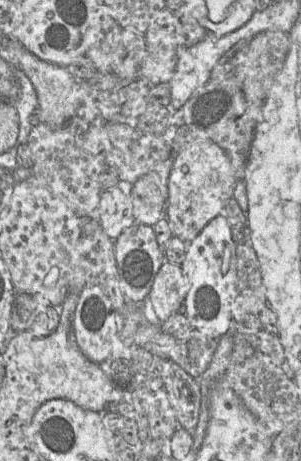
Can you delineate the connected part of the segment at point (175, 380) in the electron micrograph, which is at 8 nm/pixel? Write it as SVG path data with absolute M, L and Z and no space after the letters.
M170 359L160 360L160 372L163 388L180 425L193 435L200 412L198 379Z

